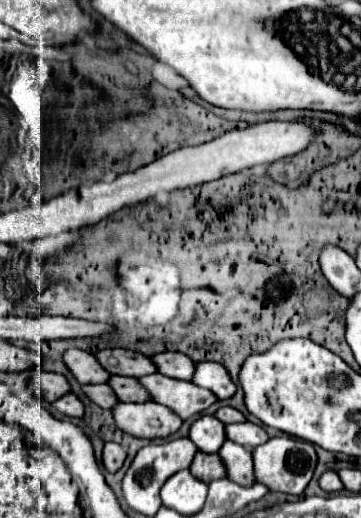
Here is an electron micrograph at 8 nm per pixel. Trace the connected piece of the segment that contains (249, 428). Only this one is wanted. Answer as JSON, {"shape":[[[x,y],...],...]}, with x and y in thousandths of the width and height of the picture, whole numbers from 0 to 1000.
{"shape":[[[701,815],[629,819],[629,822],[623,822],[623,834],[629,834],[629,846],[634,846],[640,853],[668,857],[668,861],[679,861],[684,869],[701,869],[706,861],[717,861],[717,857],[729,857],[729,853],[745,849],[740,834],[734,834],[723,822],[701,819]]]}

